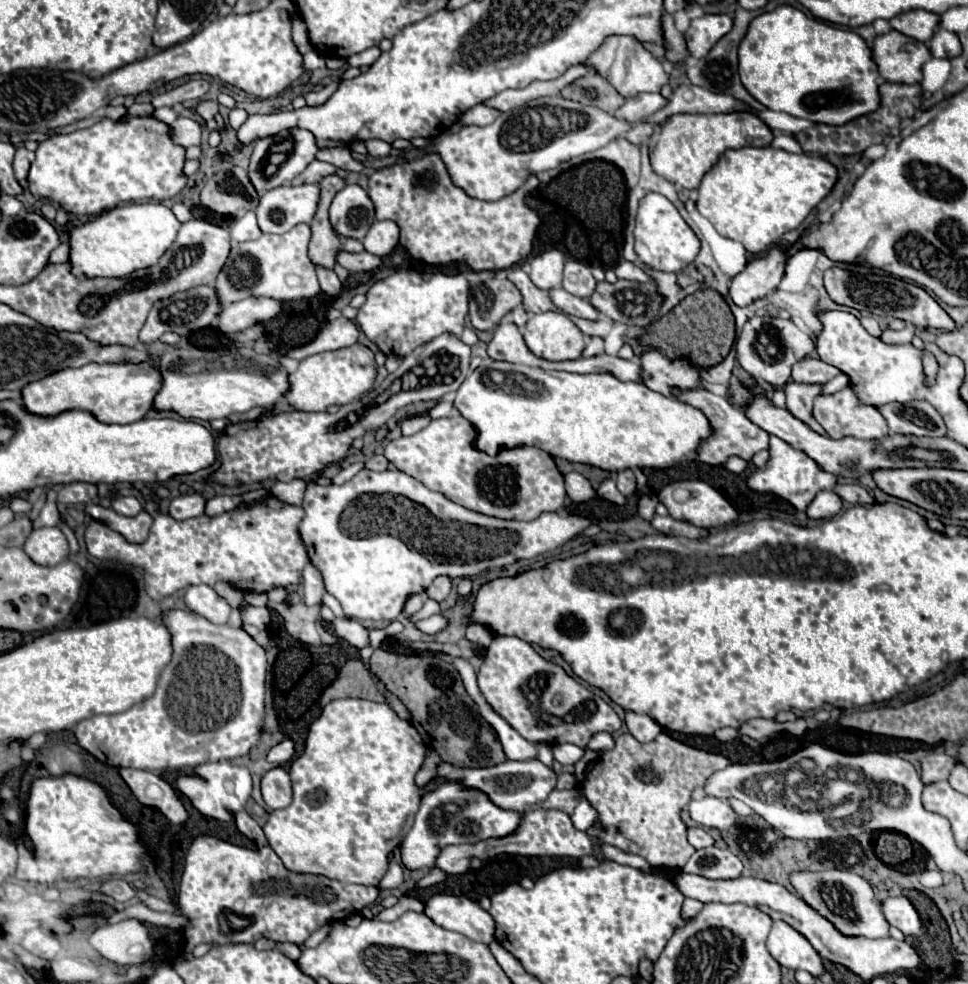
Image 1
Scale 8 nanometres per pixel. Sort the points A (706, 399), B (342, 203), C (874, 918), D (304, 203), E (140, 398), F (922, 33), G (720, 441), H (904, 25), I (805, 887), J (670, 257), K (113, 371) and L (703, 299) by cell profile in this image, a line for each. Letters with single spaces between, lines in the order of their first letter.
A G
B
C I
D
E K
F H
J
L

